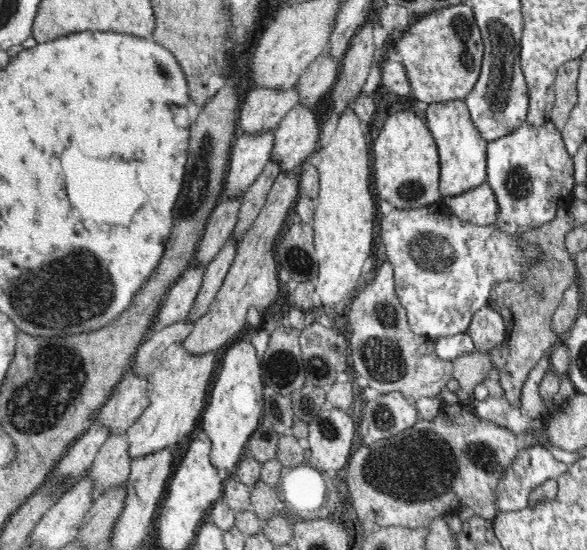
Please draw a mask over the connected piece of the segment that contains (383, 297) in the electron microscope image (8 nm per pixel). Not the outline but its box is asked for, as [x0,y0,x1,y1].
[341,264,454,407]

